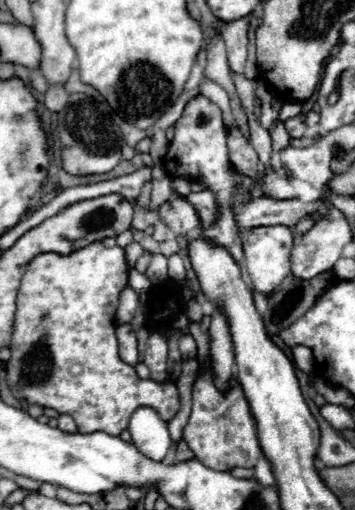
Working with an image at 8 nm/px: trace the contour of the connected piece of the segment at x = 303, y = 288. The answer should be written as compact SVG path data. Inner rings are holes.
M324 272L324 276L316 276L312 284L304 284L304 280L288 276L288 280L270 296L268 310L262 316L268 336L278 334L280 330L294 324L300 316L304 316L320 296L330 274L332 272Z

